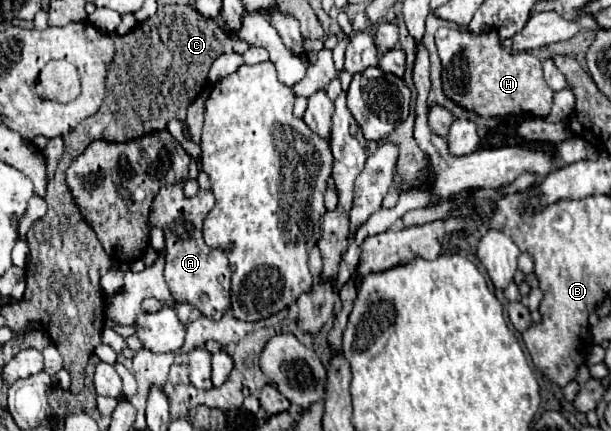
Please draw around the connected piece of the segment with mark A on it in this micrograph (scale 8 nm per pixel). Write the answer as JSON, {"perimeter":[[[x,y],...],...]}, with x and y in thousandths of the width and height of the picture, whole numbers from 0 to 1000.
{"perimeter":[[[293,427],[267,432],[247,478],[244,524],[257,524],[270,538],[270,654],[290,701],[303,701],[332,724],[345,742],[362,742],[378,710],[378,622],[372,589],[349,580],[332,561],[332,510],[349,483],[352,459],[345,441],[326,436],[322,455],[306,459]]]}

